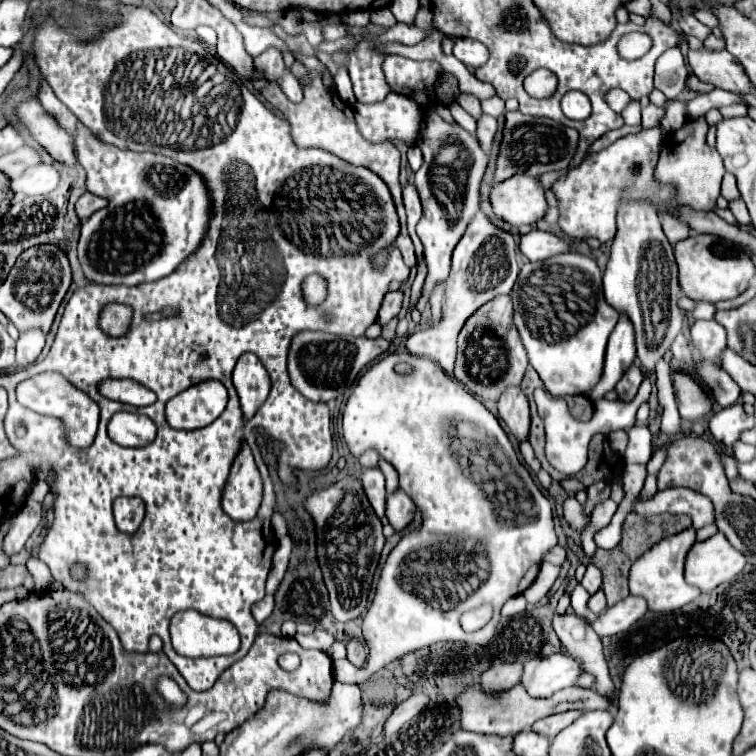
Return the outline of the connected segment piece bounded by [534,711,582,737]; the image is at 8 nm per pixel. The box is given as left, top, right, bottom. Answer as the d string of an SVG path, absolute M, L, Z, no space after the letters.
M564 711L564 713L544 717L544 719L536 721L534 731L542 733L542 735L548 735L548 737L556 737L562 729L566 729L570 723L574 723L580 715L582 715L582 711Z

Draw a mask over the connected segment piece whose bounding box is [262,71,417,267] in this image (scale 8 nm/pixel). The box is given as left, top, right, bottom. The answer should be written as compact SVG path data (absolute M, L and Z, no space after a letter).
M310 71L310 75L312 75L312 83L310 83L310 87L304 89L304 101L300 105L294 105L292 101L288 101L286 95L280 91L280 87L276 83L270 83L268 89L262 95L276 109L280 109L284 113L284 117L290 121L290 125L292 125L292 137L294 137L296 145L300 145L300 147L320 147L324 151L330 151L334 155L340 155L340 159L344 159L344 161L350 161L354 165L362 165L362 167L372 169L382 181L386 181L392 197L394 197L396 211L398 211L400 225L402 225L400 235L396 239L396 245L402 251L404 263L408 267L416 266L417 258L414 257L414 245L412 245L412 239L410 239L408 229L406 229L406 211L404 211L404 203L402 203L402 185L398 181L398 171L400 171L400 153L398 153L398 149L390 141L372 143L372 141L364 139L360 135L360 131L358 131L358 125L356 125L352 107L348 103L344 103L336 93L330 93L330 91L326 91L322 87L318 89L316 87L316 73Z

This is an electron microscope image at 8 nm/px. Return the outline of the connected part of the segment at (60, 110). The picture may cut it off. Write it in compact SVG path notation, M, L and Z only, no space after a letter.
M46 81L40 87L40 103L74 137L76 157L88 175L88 191L108 199L108 207L82 223L78 259L88 281L104 285L156 281L170 275L200 249L208 235L214 205L206 179L198 171L172 157L134 153L100 141L58 101Z

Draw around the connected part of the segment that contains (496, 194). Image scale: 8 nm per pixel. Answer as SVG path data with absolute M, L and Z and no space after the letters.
M518 173L498 183L490 193L492 211L510 225L536 225L548 211L540 177Z

